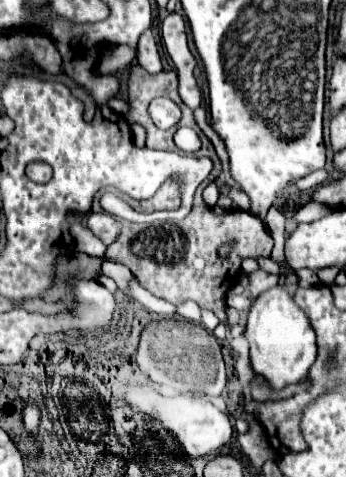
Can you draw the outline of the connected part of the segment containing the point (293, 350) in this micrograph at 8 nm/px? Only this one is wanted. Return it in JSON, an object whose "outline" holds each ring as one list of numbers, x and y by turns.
{"outline":[[273,286,271,290,259,294,253,300,247,314,245,338,251,346,253,370,265,376,273,388,283,388,285,384,297,384,315,362,317,344,313,326,305,310,299,308,293,296,281,286]]}

